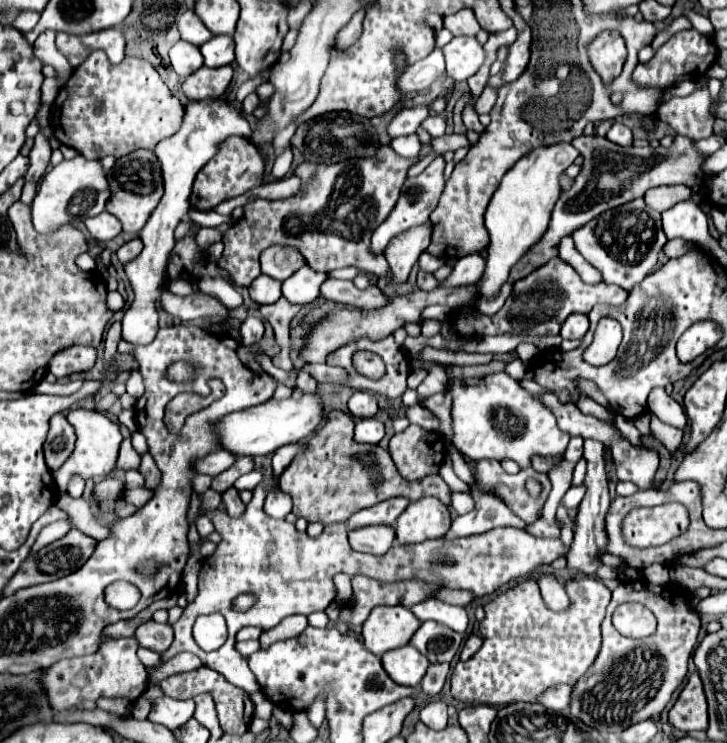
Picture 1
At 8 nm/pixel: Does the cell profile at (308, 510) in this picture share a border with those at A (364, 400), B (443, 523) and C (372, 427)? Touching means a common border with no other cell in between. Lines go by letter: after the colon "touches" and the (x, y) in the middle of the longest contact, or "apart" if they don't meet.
A: touches (350, 413)
B: touches (433, 497)
C: touches (358, 441)

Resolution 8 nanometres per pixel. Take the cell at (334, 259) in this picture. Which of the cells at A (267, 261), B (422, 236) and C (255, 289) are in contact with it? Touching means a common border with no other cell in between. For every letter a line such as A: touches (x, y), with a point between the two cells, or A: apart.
A: touches (281, 244)
B: touches (387, 261)
C: touches (254, 279)

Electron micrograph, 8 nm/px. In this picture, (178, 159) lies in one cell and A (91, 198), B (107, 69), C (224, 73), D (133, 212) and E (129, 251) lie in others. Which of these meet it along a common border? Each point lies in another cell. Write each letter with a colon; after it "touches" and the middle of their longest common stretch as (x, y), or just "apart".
A: apart
B: touches (175, 132)
C: touches (205, 98)
D: touches (163, 190)
E: touches (138, 253)

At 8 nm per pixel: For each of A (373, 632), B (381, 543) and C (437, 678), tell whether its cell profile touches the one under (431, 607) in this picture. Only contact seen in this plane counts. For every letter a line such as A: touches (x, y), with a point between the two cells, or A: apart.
A: touches (414, 615)
B: apart
C: apart

